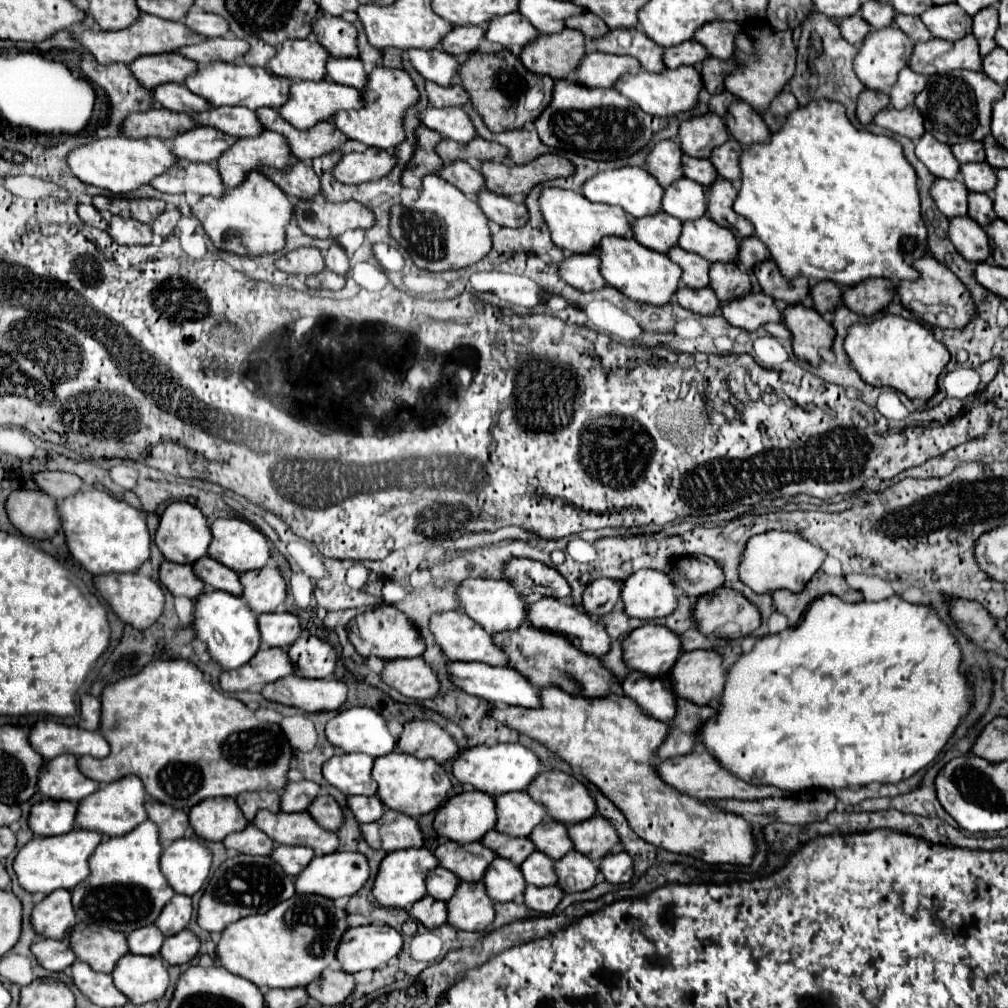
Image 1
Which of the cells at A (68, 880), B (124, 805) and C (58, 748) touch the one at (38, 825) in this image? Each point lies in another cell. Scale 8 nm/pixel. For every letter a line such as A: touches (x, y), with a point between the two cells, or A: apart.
A: touches (54, 835)
B: touches (76, 815)
C: apart

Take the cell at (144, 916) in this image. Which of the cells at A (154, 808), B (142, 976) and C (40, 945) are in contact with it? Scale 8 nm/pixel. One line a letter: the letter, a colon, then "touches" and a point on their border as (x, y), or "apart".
A: touches (157, 830)
B: apart
C: apart

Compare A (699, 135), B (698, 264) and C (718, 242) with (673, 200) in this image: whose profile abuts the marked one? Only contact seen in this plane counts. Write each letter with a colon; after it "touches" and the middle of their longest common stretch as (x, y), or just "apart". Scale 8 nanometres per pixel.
A: apart
B: apart
C: touches (694, 219)

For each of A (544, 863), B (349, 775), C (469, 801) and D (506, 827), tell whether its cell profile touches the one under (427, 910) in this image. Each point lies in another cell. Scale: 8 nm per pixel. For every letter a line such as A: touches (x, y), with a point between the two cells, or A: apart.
A: apart
B: apart
C: apart
D: apart

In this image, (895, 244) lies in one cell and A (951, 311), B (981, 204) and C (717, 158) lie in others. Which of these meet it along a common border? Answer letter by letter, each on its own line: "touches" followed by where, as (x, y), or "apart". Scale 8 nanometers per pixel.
A: touches (915, 269)
B: apart
C: touches (739, 166)

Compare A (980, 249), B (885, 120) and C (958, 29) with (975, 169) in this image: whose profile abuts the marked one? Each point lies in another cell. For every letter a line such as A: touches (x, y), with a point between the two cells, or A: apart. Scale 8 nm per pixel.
A: apart
B: apart
C: apart

